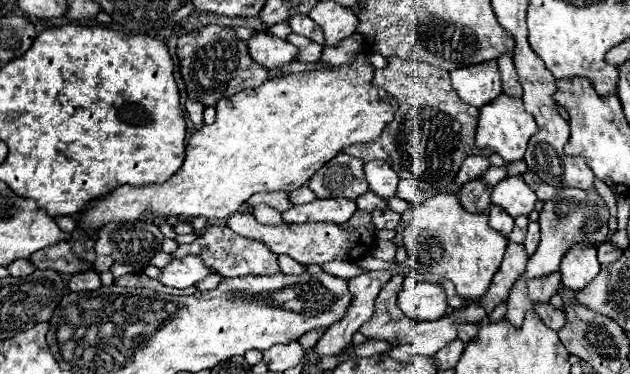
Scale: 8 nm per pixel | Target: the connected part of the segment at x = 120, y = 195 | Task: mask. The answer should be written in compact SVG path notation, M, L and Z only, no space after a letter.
M358 53L352 63L328 69L328 71L304 71L264 81L256 89L244 89L234 97L220 99L216 105L216 123L204 125L194 131L186 145L184 165L166 181L154 185L122 185L112 195L106 195L90 205L80 217L80 227L86 231L102 227L112 221L136 221L140 215L156 217L206 217L226 219L236 213L254 193L260 191L294 191L310 181L310 177L326 165L332 157L354 143L368 143L380 137L384 127L394 119L398 109L396 99L381 87L372 85L374 67L366 53Z

